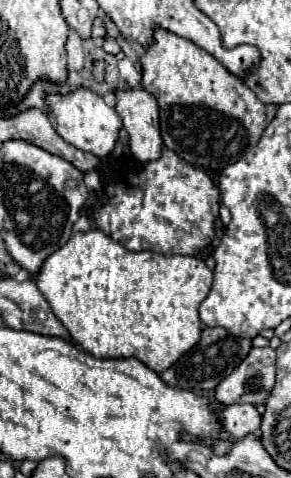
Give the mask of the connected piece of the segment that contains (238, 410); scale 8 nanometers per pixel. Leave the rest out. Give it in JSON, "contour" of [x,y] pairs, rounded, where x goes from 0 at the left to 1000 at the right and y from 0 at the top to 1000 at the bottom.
{"contour":[[[794,845],[753,858],[759,874],[773,879],[773,900],[814,921],[842,908],[883,904],[897,891],[897,866],[869,845]]]}

